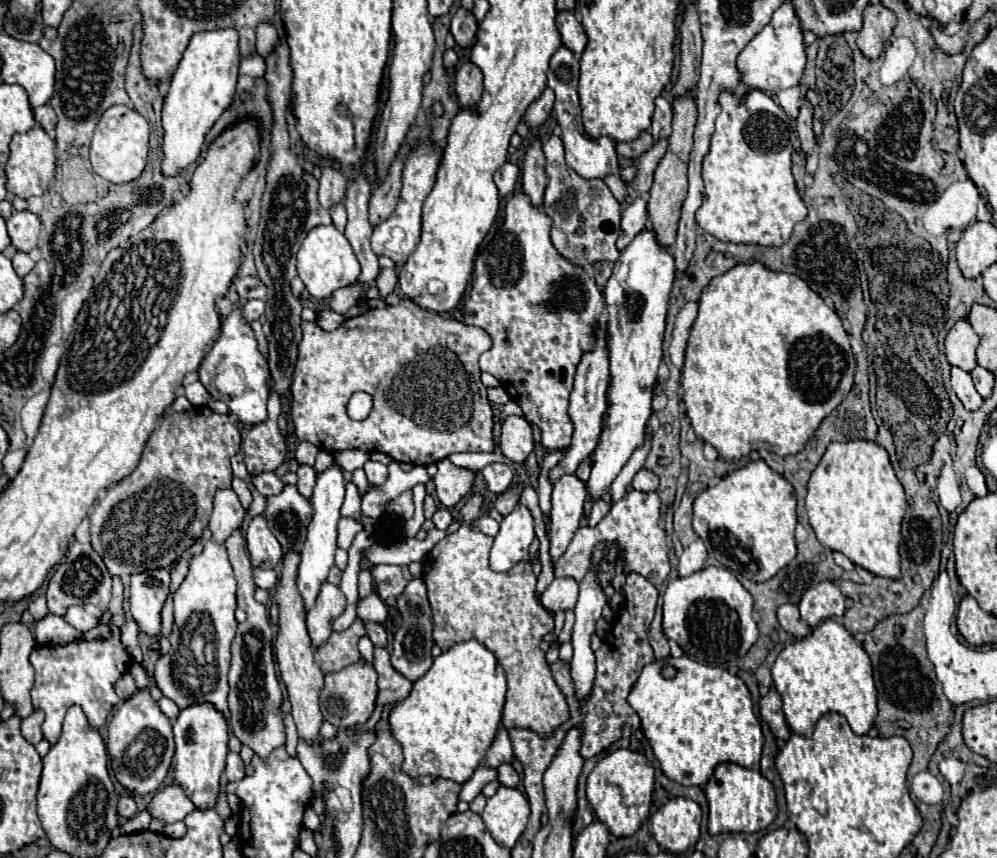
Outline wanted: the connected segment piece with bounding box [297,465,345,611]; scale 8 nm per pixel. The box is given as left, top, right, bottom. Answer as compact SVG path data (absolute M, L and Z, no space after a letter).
M333 465L331 469L323 471L317 477L317 485L311 497L311 505L313 505L313 521L309 523L309 531L307 531L307 541L305 547L301 551L301 563L297 567L297 589L299 595L303 597L303 605L305 611L309 611L319 595L319 587L325 583L329 569L333 567L333 557L335 557L335 549L337 549L337 521L339 521L339 509L345 497L345 481L341 475L341 469L337 465Z

